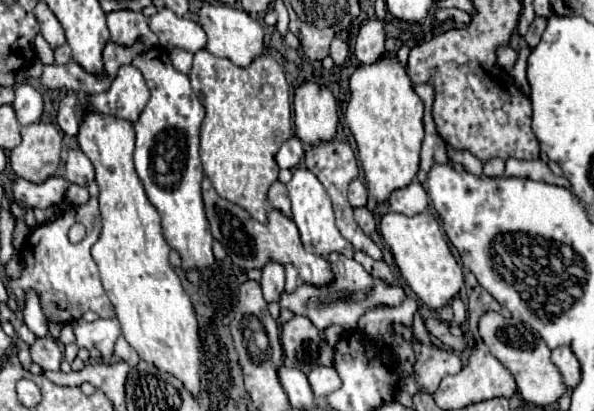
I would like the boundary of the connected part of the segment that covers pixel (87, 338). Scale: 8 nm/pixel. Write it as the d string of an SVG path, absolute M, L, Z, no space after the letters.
M79 319L71 325L73 325L77 347L87 347L87 349L97 347L105 361L113 357L113 345L121 335L121 331L117 331L115 319L97 319L91 323L85 319Z

